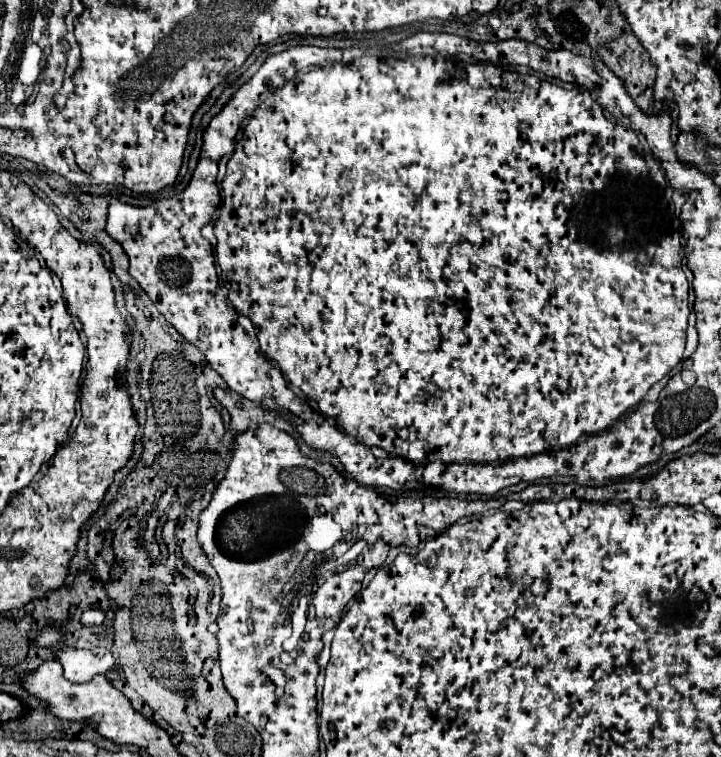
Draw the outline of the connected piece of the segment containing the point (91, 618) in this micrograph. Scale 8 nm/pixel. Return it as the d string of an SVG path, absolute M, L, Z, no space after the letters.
M89 609L81 615L83 625L103 625L103 621L105 621L105 613L101 609Z

